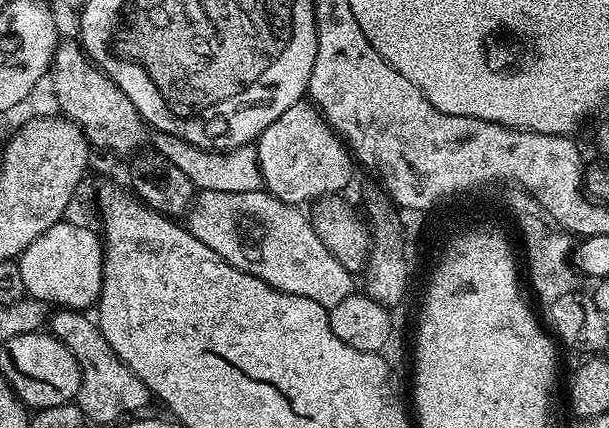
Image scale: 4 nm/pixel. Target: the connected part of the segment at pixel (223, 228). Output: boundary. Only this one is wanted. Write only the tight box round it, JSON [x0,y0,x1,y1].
[186,190,354,310]

